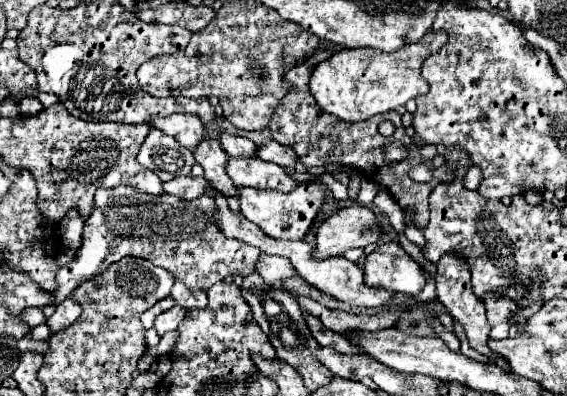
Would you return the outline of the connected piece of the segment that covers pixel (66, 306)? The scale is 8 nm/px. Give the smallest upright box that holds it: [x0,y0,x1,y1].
[47,299,81,333]

